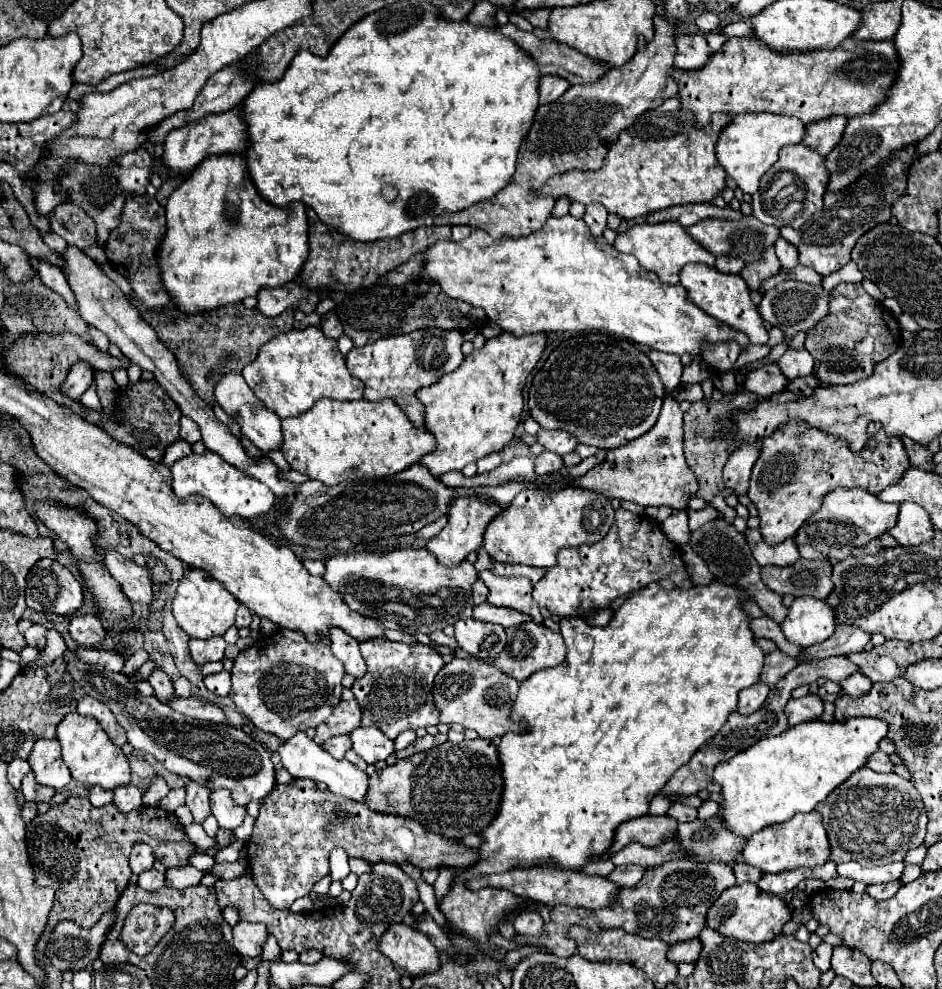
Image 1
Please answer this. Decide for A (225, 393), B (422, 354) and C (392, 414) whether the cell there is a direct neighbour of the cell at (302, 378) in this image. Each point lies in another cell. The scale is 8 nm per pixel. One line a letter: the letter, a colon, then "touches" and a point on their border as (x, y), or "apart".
A: touches (258, 397)
B: touches (354, 376)
C: touches (320, 399)

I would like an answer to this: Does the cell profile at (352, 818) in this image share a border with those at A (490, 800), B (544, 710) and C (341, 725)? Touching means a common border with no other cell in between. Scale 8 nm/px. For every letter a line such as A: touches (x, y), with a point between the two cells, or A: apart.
A: touches (408, 816)
B: touches (473, 862)
C: apart

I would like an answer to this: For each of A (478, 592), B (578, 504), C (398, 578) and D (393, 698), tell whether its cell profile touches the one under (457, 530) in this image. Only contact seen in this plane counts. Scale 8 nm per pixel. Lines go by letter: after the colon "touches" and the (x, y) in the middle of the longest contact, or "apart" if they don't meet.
A: apart
B: touches (487, 525)
C: touches (439, 562)
D: apart

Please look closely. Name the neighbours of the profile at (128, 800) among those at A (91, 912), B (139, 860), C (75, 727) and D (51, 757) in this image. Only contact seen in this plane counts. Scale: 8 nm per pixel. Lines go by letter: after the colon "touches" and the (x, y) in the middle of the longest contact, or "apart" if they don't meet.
A: touches (124, 811)
B: apart
C: touches (122, 785)
D: apart

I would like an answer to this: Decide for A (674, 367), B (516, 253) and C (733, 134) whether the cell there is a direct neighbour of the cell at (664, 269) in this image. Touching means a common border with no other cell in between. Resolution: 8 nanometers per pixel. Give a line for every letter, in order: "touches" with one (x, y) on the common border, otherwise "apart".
A: apart
B: touches (644, 267)
C: apart

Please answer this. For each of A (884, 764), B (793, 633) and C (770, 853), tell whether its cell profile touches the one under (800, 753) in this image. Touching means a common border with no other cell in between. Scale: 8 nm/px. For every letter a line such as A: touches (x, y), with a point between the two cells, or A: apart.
A: touches (870, 757)
B: apart
C: touches (780, 823)

